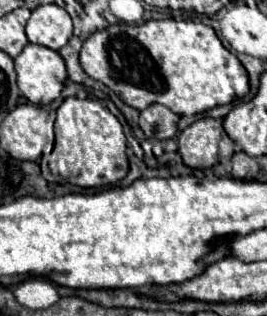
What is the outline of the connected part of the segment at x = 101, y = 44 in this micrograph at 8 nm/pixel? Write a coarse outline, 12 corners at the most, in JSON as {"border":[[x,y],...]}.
{"border":[[211,26],[97,30],[81,66],[137,110],[179,116],[249,92]]}

